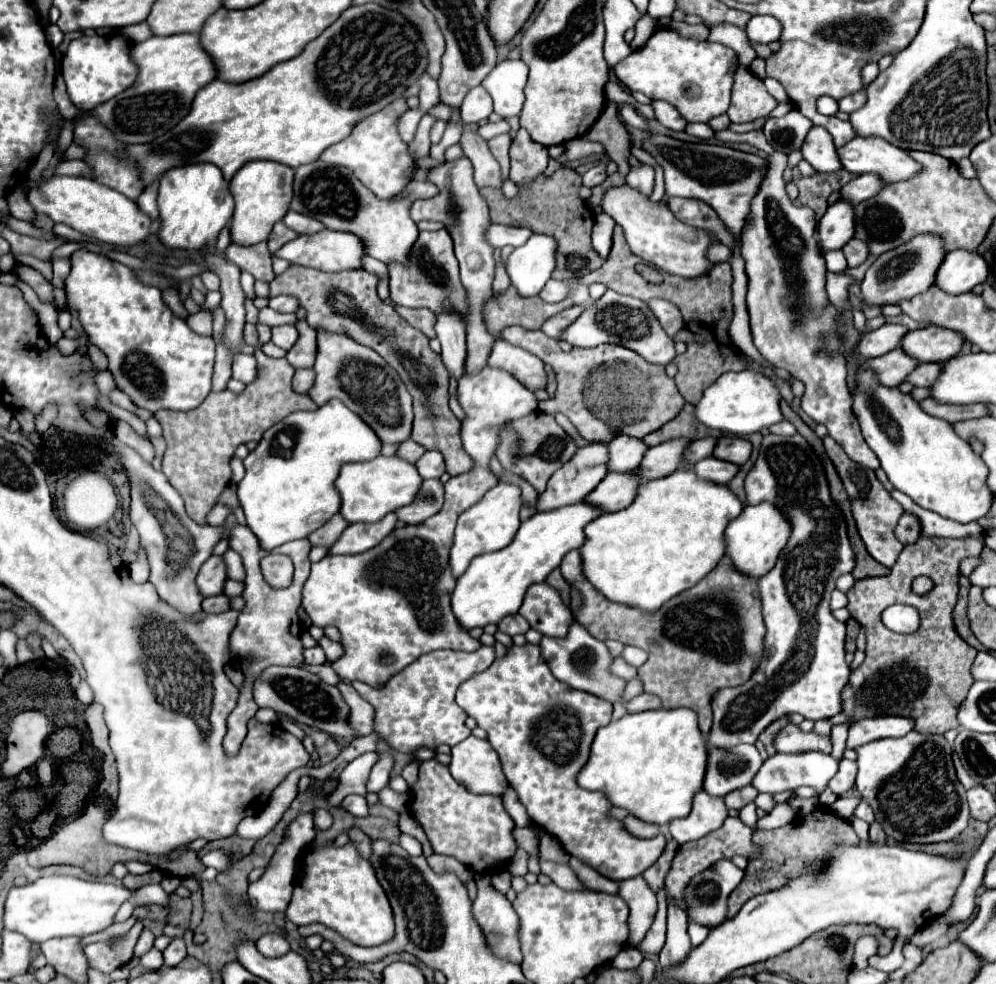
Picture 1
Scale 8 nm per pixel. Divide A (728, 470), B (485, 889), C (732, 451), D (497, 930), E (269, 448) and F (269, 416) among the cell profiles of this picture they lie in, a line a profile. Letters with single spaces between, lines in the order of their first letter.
A
B D
C
E
F

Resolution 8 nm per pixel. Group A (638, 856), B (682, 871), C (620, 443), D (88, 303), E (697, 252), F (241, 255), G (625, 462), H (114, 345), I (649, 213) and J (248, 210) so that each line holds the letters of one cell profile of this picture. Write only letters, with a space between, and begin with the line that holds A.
A
B
C G
D H
E I
F
J

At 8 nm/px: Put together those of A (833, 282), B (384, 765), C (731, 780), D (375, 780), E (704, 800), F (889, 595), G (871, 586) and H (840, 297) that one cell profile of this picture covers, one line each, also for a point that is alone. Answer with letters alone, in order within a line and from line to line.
A H
B D
C
E
F G

